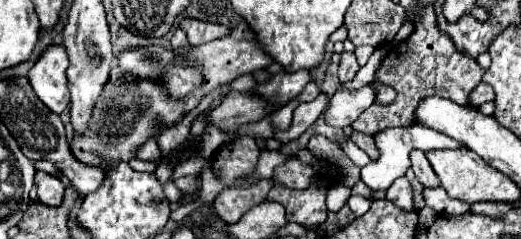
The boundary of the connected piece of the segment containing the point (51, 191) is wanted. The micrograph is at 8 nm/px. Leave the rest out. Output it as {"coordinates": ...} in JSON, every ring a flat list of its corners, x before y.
{"coordinates":[[37,170,35,174,35,186,39,200,43,200,49,206,57,206,63,200,63,182,55,176,51,176,45,170]]}

